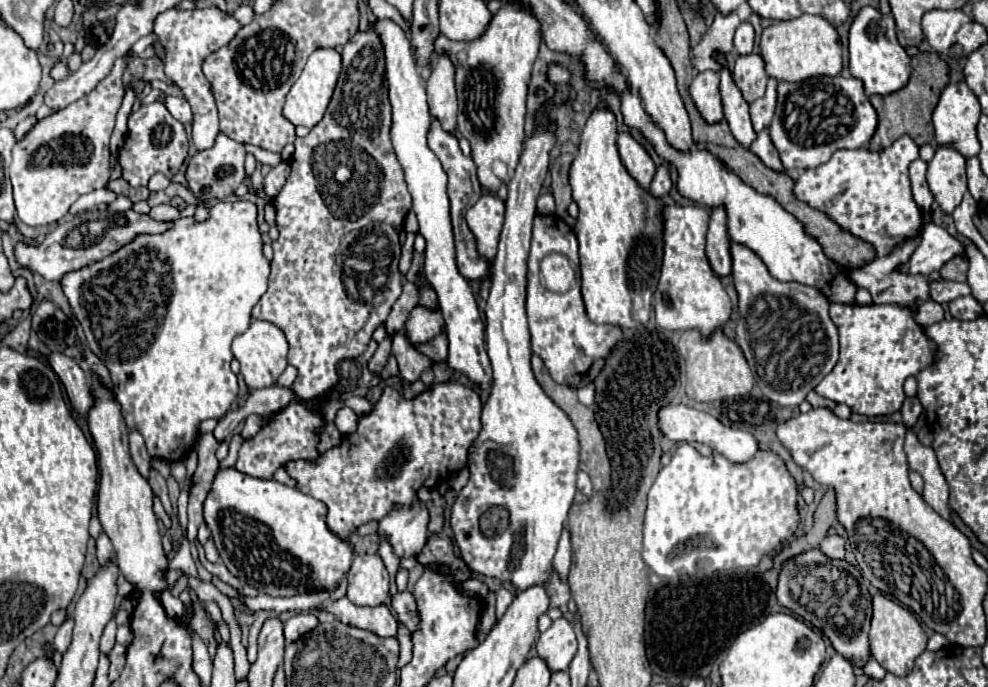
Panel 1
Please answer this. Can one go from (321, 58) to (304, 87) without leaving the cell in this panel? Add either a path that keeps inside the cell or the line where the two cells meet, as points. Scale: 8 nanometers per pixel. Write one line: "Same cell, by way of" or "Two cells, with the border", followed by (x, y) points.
Same cell, by way of (320, 73)

